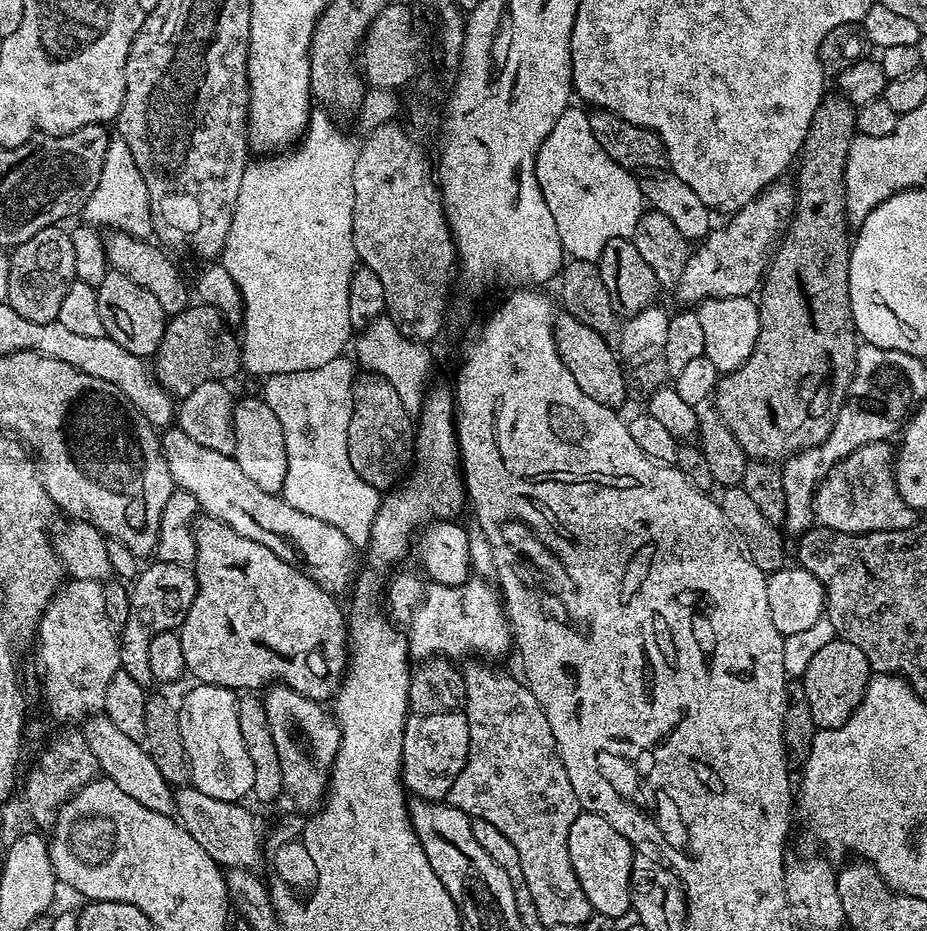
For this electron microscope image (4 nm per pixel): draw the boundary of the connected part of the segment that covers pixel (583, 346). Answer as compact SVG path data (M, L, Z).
M560 314L556 317L554 325L554 338L558 346L558 354L562 358L562 362L570 370L570 374L574 374L574 382L578 382L578 387L582 389L582 394L586 394L589 398L607 406L607 408L621 407L621 403L625 403L628 397L628 383L625 369L621 368L617 351L605 342L600 334L590 330L590 326L582 326L582 322L578 322L578 318L567 314Z

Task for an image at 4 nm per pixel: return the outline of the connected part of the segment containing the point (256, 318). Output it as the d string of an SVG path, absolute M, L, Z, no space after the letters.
M313 111L308 118L308 127L304 135L291 150L260 158L249 163L242 174L242 186L238 186L238 202L234 206L234 218L230 222L230 234L226 238L226 246L222 253L224 269L234 278L240 291L242 301L242 368L246 373L259 378L267 378L274 374L294 374L298 370L314 370L318 366L326 366L334 358L345 355L354 329L350 322L350 278L352 271L358 267L354 238L352 237L352 219L354 218L354 162L358 151L357 141L352 141L326 113Z

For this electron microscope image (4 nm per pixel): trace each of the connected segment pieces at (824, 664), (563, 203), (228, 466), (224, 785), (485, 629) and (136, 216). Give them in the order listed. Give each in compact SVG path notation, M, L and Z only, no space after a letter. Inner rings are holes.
M839 638L826 642L826 646L822 646L818 654L814 654L814 659L810 666L806 666L802 677L806 702L810 702L810 714L814 714L817 729L837 728L846 723L862 702L868 681L873 675L866 654L862 654L858 646Z
M570 106L554 122L554 130L546 134L540 152L536 155L536 177L540 188L547 195L550 214L558 226L558 238L562 238L565 253L574 260L599 261L606 242L614 238L629 239L636 232L638 222L644 217L646 201L640 189L640 180L628 169L614 162L610 155L598 146L590 130L588 112L583 107Z
M178 426L169 427L160 436L160 449L164 452L166 466L170 466L173 485L194 494L203 515L214 517L230 526L230 530L238 530L242 538L259 542L266 546L266 550L278 554L278 558L303 568L308 577L327 592L341 594L349 591L358 572L358 552L342 530L330 526L330 522L302 514L302 510L294 510L283 495L262 490L262 486L258 486L254 478L249 478L242 466L238 466L235 455L218 454L218 450L198 446L198 442Z
M197 683L192 687L178 704L179 730L191 766L191 785L218 801L243 801L253 788L254 766L238 725L237 695L233 689L213 684Z
M404 572L386 584L387 611L408 640L408 654L413 661L423 662L429 658L444 657L456 662L459 661L459 656L492 658L488 656L504 656L508 648L510 652L514 644L514 637L508 627L508 618L501 597L489 581L469 578L458 586L442 586L417 576Z
M109 139L106 162L102 166L102 178L98 178L94 194L90 194L90 198L84 203L82 216L85 216L88 219L85 221L92 226L105 224L105 229L128 232L141 238L153 235L146 182L134 162L134 154L130 154L130 146L126 146L124 139Z

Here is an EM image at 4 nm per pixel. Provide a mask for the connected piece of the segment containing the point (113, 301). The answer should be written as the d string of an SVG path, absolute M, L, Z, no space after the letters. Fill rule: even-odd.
M115 270L108 271L106 278L102 278L95 290L104 335L118 342L122 350L130 350L130 354L145 358L155 357L166 327L166 314L162 306L158 306L158 298L154 298L150 290L138 286L134 278L126 278L126 274Z

